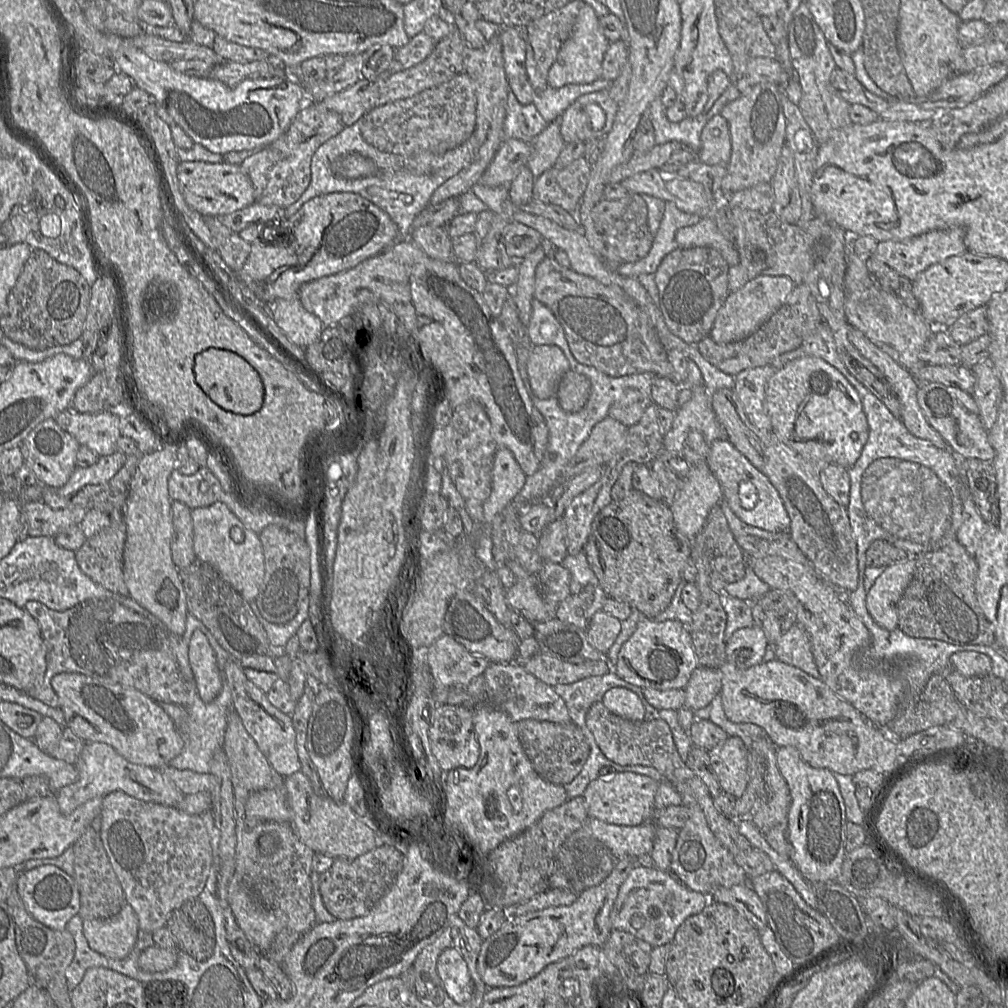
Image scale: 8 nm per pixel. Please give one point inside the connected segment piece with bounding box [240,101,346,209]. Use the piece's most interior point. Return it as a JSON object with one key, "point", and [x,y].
{"point":[280,172]}

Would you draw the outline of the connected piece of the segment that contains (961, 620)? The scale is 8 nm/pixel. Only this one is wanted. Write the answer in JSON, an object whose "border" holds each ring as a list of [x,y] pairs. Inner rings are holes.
{"border":[[[957,537],[944,547],[910,556],[916,559],[914,576],[898,603],[898,628],[915,638],[929,638],[953,645],[996,646],[992,626],[986,618],[976,593],[977,563]]]}

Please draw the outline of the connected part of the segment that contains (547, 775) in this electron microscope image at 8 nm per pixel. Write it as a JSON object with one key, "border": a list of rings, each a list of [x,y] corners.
{"border":[[[534,719],[515,723],[522,747],[541,778],[552,784],[564,786],[580,773],[589,756],[590,746],[578,726],[572,722],[560,724]]]}

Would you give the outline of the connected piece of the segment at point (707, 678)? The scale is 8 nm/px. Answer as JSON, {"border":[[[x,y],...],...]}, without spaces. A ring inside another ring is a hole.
{"border":[[[698,665],[684,687],[685,705],[693,712],[706,707],[720,693],[721,679],[718,668]]]}

